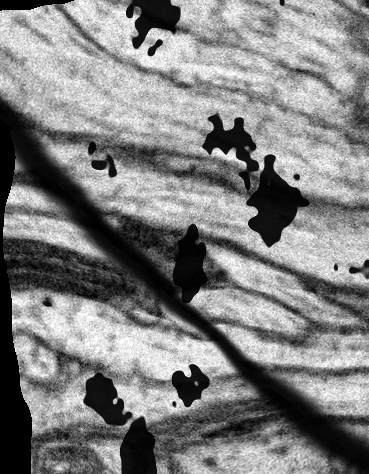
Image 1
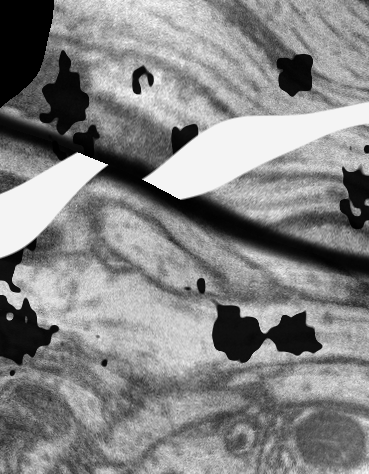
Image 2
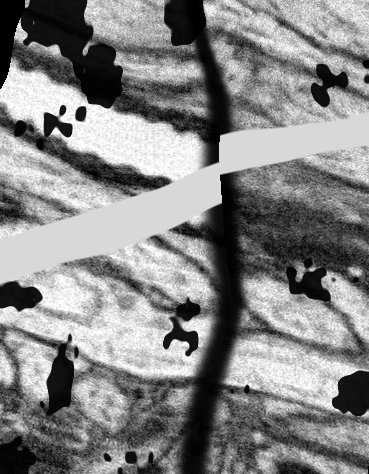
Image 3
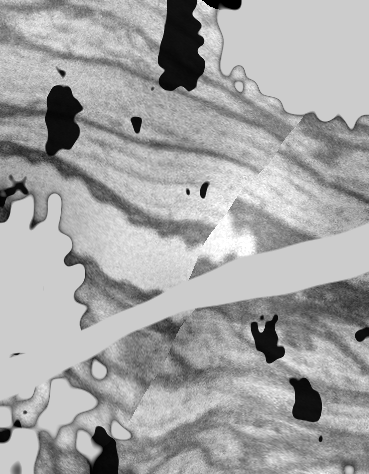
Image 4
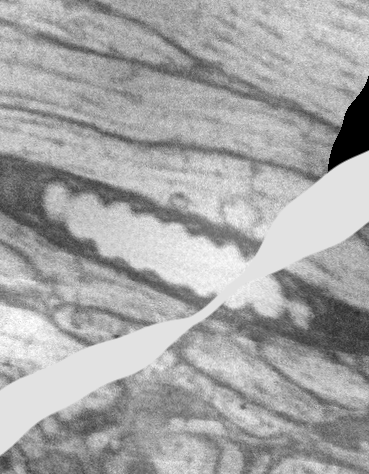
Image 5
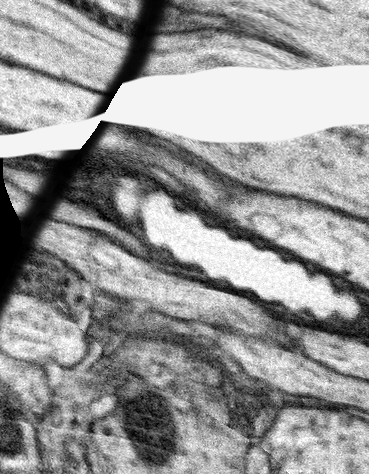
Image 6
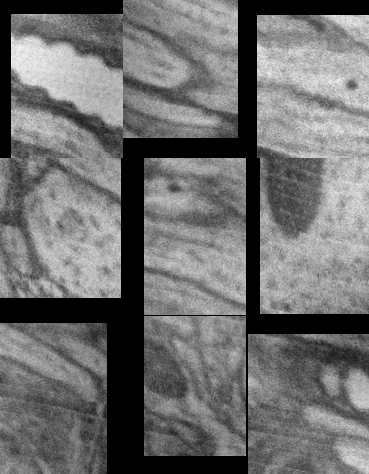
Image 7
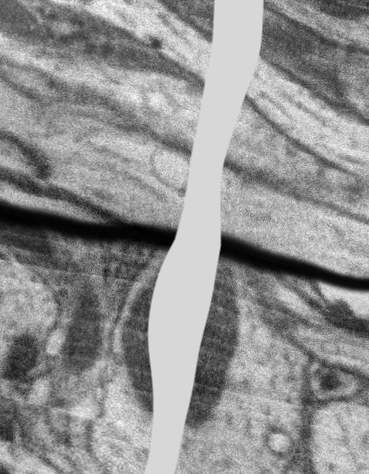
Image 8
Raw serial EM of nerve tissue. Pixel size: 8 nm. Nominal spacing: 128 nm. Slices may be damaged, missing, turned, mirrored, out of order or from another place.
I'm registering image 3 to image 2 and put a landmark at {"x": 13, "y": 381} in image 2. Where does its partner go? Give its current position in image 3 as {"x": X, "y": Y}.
{"x": 26, "y": 403}

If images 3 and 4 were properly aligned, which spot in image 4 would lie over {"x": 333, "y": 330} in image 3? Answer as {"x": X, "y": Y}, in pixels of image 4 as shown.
{"x": 325, "y": 358}

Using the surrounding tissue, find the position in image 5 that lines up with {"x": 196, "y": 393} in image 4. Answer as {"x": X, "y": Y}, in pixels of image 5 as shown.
{"x": 189, "y": 392}

